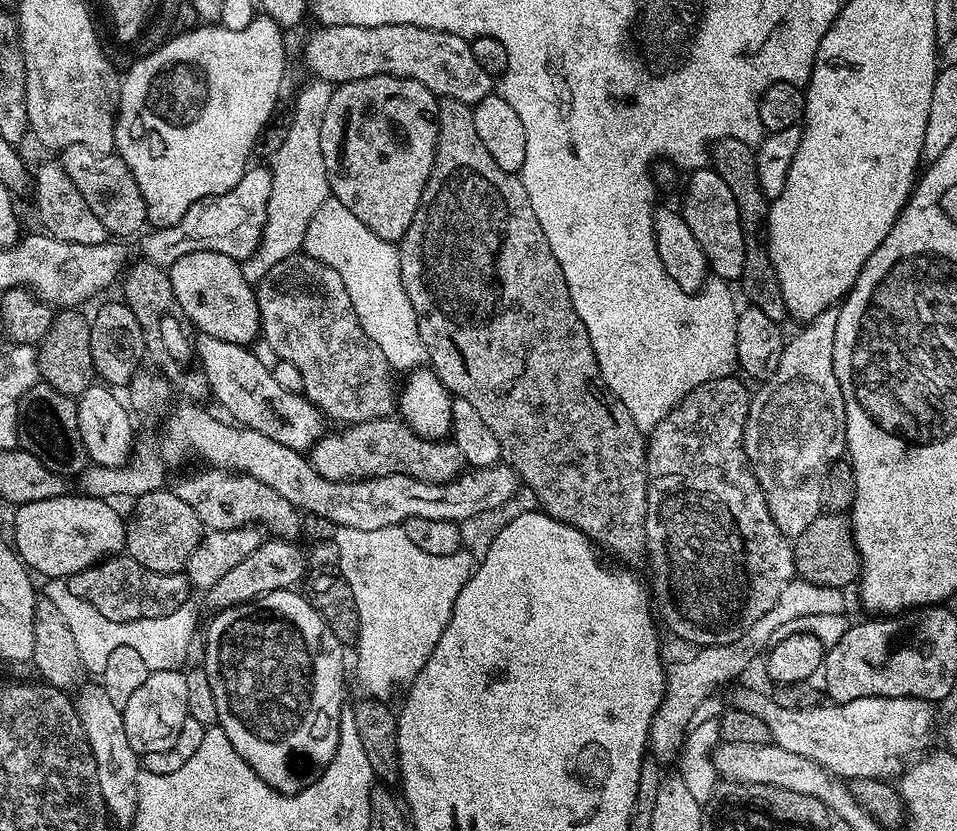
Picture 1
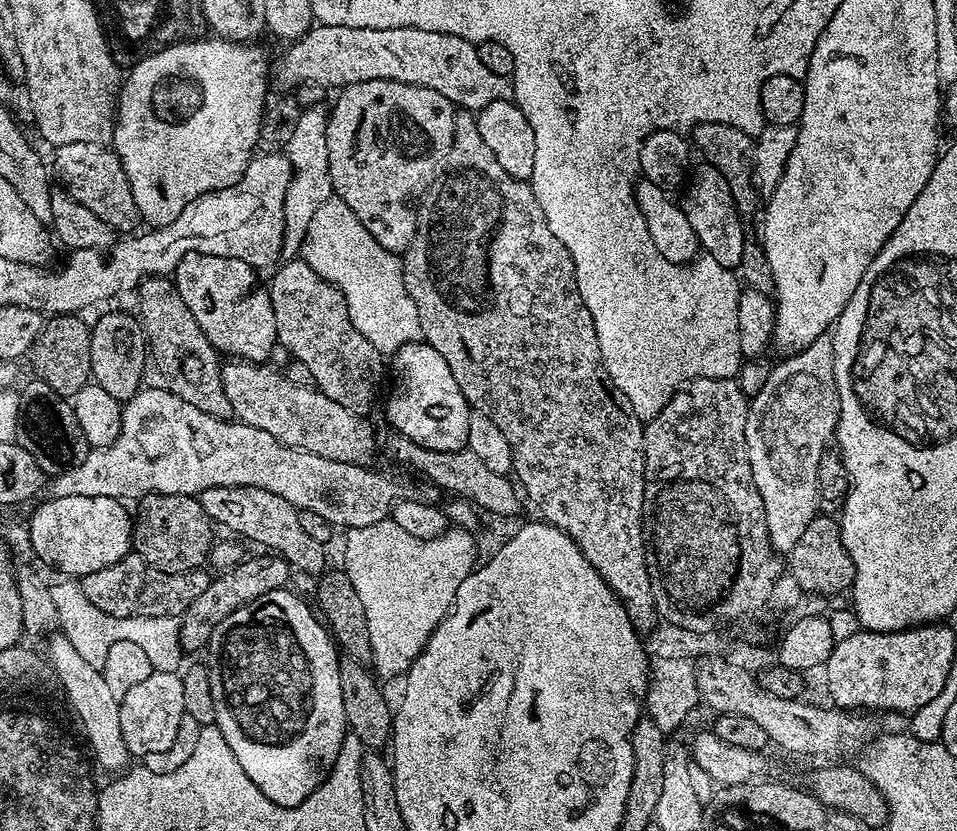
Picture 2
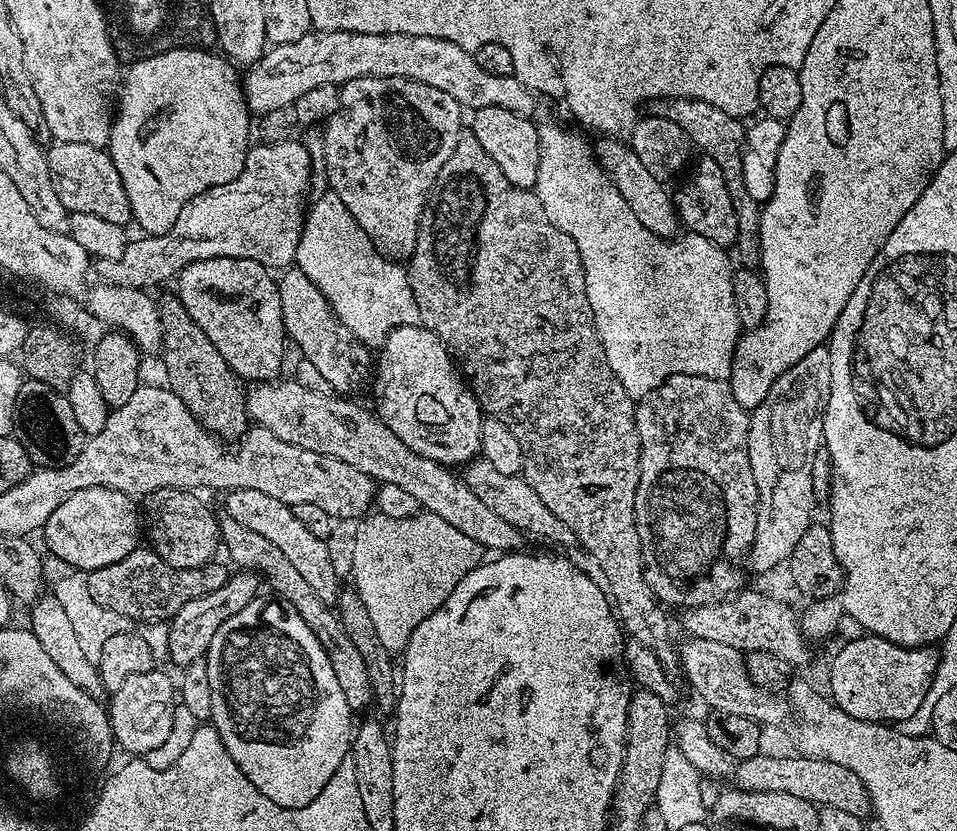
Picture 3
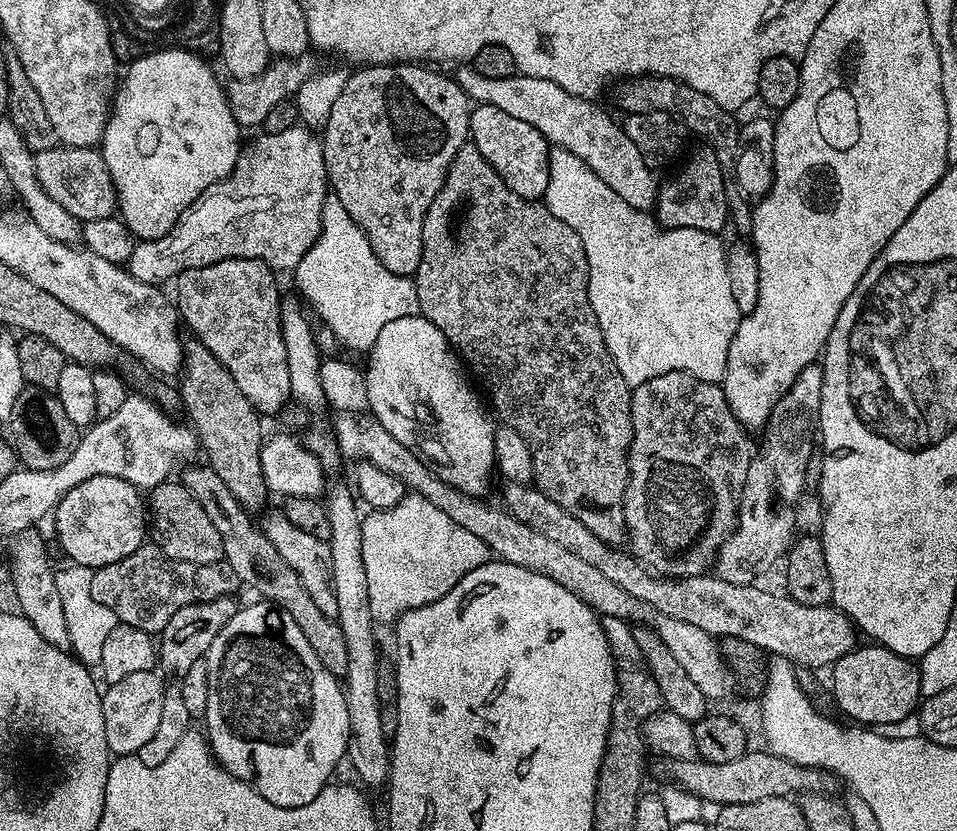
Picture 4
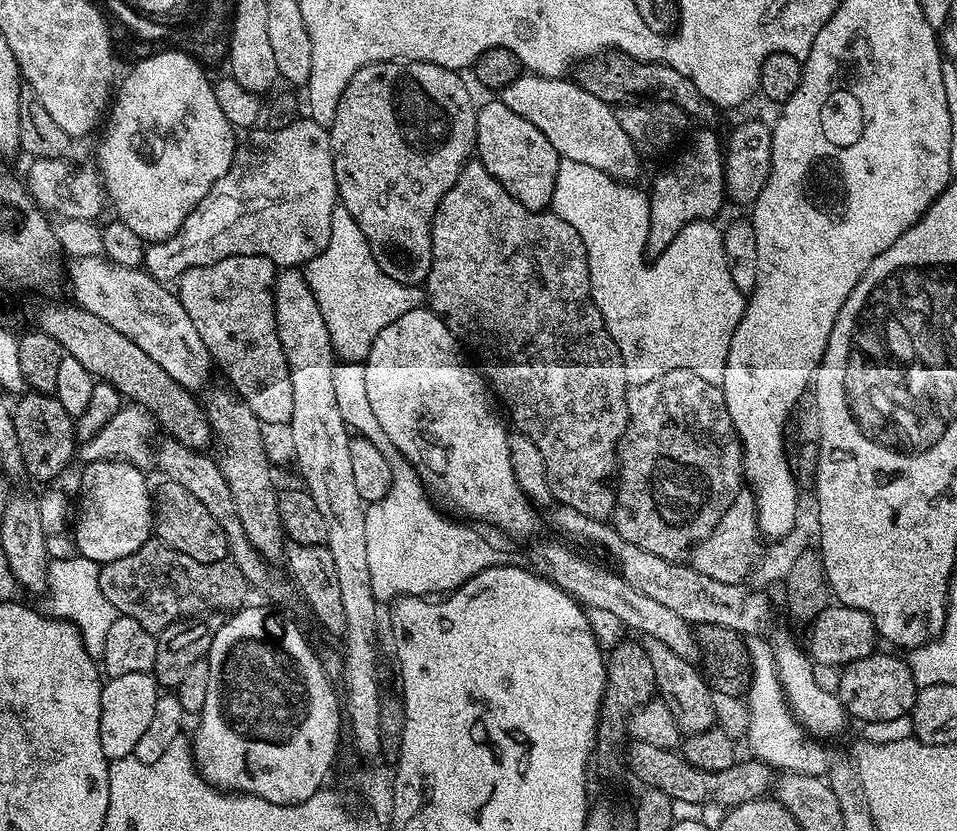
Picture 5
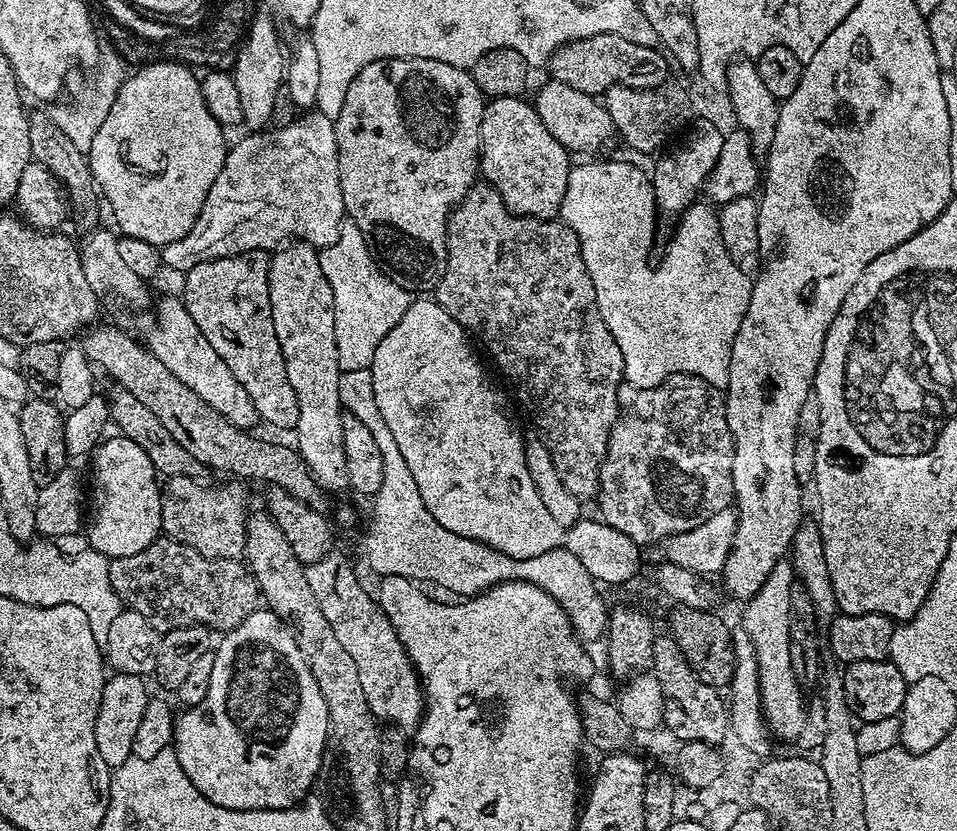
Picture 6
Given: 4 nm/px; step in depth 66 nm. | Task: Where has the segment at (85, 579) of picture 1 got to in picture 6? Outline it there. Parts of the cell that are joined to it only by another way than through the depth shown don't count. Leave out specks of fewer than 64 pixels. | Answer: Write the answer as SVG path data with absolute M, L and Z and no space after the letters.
M165 535L146 546L146 550L138 550L138 554L109 559L108 569L110 586L118 594L121 605L142 614L162 634L175 628L197 626L220 634L229 632L250 618L262 600L247 563L203 556Z

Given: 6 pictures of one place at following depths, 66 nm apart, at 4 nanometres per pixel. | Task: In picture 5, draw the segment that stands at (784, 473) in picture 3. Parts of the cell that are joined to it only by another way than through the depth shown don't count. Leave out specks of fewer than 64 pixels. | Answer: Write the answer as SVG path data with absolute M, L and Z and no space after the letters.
M742 488L739 494L735 496L734 502L731 503L730 510L722 516L722 521L718 522L718 526L715 527L715 530L712 531L706 539L697 541L696 547L691 549L691 566L698 570L700 574L705 574L708 578L717 579L718 582L741 584L751 575L754 566L754 560L752 562L754 548L756 546L756 540L759 540L759 538L760 533L757 526L756 497L751 489Z

